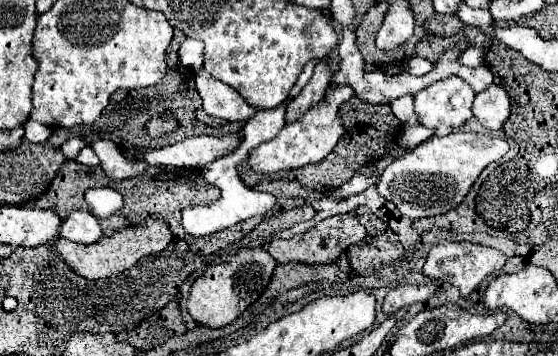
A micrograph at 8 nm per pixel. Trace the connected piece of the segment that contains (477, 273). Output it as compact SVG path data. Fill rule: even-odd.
M442 242L430 248L426 264L424 264L424 274L432 280L444 280L460 288L460 294L466 298L472 290L476 290L476 286L486 276L498 274L504 264L506 264L506 256L496 248L488 248L482 244L472 244L472 242Z

